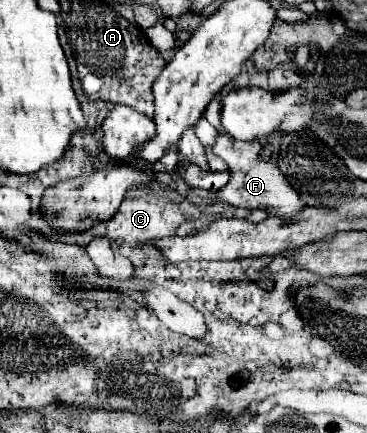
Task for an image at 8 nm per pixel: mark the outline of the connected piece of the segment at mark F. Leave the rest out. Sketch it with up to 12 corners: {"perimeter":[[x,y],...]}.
{"perimeter":[[219,133],[231,173],[219,197],[293,217],[305,205],[259,141]]}

